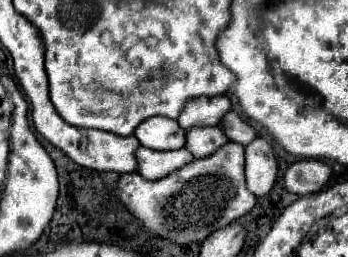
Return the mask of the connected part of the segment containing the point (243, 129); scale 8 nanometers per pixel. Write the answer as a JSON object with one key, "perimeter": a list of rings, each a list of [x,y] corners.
{"perimeter":[[[232,110],[224,114],[224,118],[220,120],[218,128],[220,128],[232,142],[238,142],[238,144],[242,144],[242,146],[248,146],[248,144],[256,138],[254,128],[252,128],[248,122],[244,122],[244,120],[242,120],[236,112],[232,112]]]}

